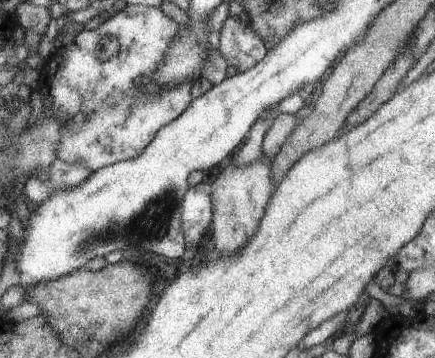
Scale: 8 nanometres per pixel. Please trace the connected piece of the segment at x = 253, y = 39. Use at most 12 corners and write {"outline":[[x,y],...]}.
{"outline":[[228,17],[216,48],[238,73],[267,53],[248,23]]}

